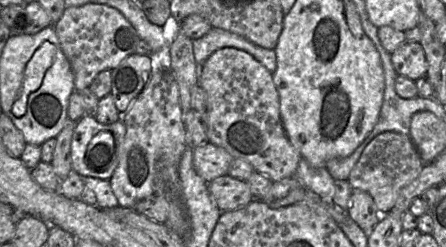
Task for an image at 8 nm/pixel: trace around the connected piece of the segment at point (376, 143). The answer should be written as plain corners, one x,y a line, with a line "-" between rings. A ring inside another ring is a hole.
385,131
377,135
365,147
347,181
353,190
368,192
378,211
383,215
391,211
400,191
419,176
423,167
424,163
410,135

